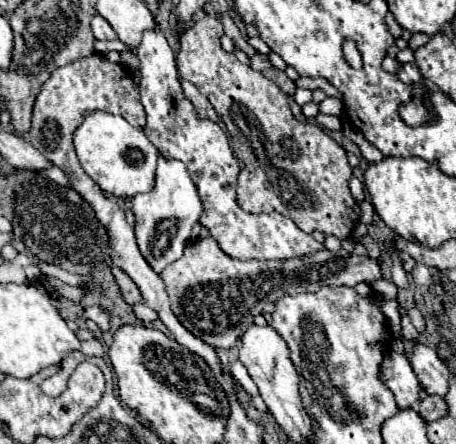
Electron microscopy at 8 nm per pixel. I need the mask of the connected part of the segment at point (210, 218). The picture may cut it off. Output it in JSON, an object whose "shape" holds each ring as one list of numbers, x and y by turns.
{"shape":[[160,29,146,31,136,51,142,63,140,99,148,119,144,133,156,145,160,155,166,155,166,159,178,159,186,165,204,205,200,223,218,241,220,249,234,259,260,259,260,261,294,259,324,249,324,245,318,243,312,235,300,231,290,217,284,217,276,211,268,215,252,215,238,205,236,201,238,159,232,155,228,137,220,129,220,125,200,117,194,105,186,99,180,87,174,53,162,31]]}

